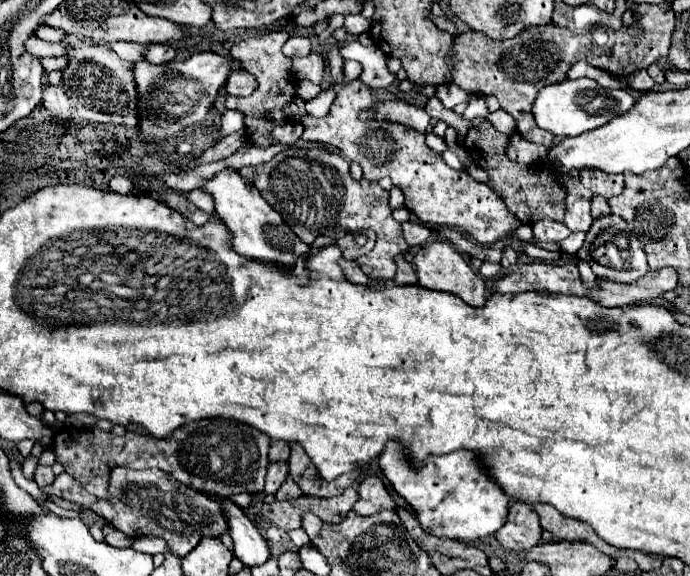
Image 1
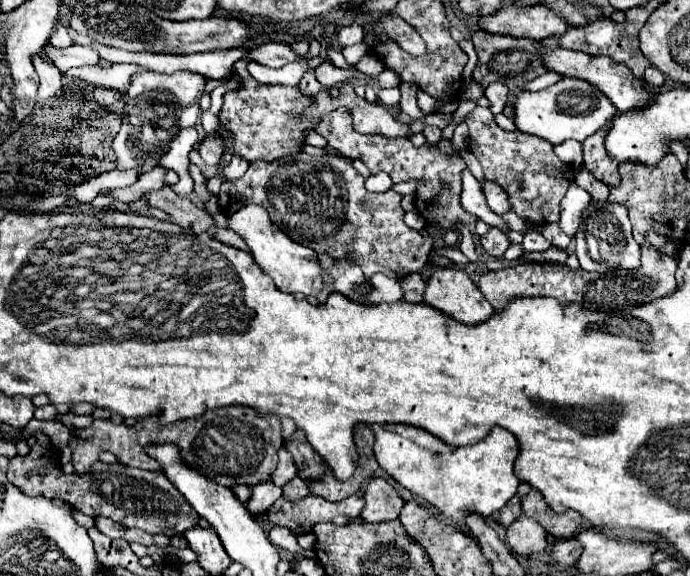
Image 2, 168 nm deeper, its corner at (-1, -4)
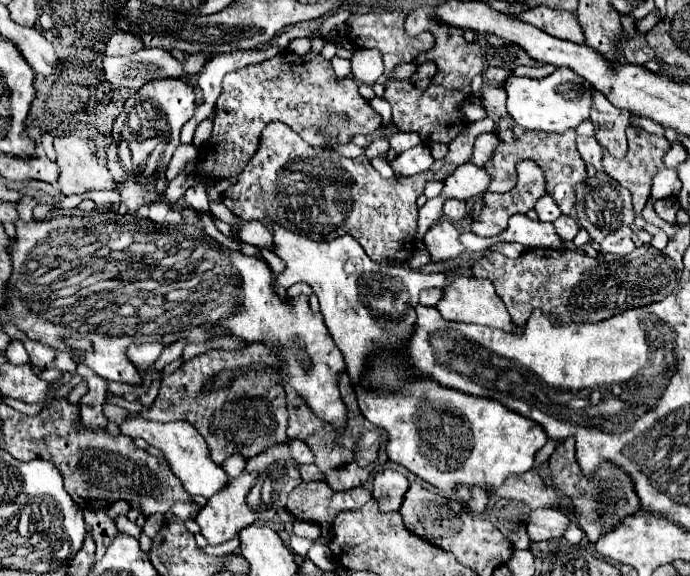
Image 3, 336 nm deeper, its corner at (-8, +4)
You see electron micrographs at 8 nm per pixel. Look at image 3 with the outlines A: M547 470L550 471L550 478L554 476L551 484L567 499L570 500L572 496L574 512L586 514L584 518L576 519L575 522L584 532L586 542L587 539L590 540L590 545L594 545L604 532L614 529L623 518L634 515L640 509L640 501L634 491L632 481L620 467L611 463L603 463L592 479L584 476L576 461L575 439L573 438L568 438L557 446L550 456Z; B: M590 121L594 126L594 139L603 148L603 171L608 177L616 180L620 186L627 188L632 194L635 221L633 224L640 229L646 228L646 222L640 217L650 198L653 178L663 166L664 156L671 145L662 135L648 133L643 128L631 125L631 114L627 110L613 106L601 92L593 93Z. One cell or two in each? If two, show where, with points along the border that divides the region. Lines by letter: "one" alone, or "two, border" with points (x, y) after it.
A: one
B: two, border (630, 124), (626, 128), (627, 151), (624, 156), (617, 158), (603, 151)

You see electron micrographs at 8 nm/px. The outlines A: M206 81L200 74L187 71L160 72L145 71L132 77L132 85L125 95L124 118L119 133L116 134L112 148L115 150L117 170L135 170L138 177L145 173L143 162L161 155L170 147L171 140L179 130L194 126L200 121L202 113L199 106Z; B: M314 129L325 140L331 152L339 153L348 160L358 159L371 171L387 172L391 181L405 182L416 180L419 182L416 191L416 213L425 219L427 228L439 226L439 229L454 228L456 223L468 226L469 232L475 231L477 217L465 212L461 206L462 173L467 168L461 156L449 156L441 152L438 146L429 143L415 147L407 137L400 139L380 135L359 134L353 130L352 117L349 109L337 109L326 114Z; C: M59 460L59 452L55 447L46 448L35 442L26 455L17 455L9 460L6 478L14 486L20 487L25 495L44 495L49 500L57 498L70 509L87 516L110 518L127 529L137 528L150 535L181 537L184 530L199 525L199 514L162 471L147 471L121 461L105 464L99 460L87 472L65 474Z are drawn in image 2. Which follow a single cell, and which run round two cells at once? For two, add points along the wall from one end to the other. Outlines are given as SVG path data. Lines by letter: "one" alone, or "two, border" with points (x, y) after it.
A: one
B: one
C: one

